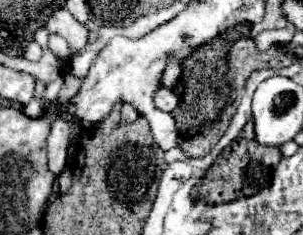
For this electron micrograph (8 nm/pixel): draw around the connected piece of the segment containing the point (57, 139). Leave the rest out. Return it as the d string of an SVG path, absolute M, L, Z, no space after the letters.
M55 115L51 123L51 133L47 137L47 157L49 169L59 175L61 169L67 165L67 147L71 143L71 125Z

